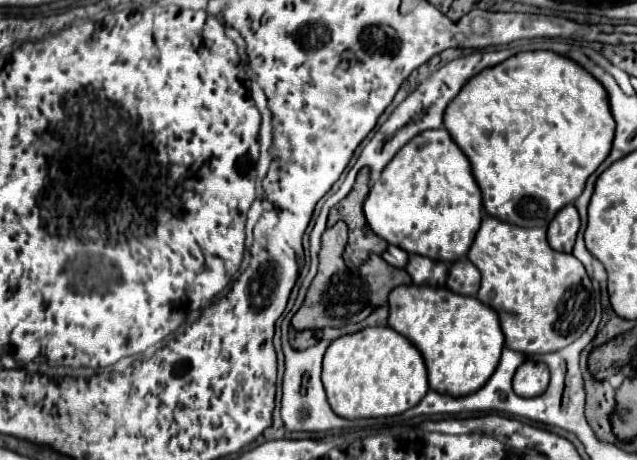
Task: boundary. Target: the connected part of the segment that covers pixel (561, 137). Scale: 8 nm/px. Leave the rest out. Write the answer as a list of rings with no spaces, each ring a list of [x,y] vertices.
[[[537,50],[537,52],[519,52],[507,60],[503,60],[497,66],[491,66],[487,70],[481,70],[479,74],[475,74],[473,78],[469,78],[463,86],[463,90],[451,100],[451,104],[445,110],[445,128],[451,134],[453,142],[463,150],[463,154],[469,158],[471,168],[473,168],[473,176],[483,192],[483,206],[485,210],[507,222],[507,224],[515,224],[515,226],[547,226],[551,222],[551,218],[567,204],[573,204],[579,194],[585,188],[587,178],[597,170],[597,166],[609,156],[611,152],[611,144],[615,138],[615,120],[611,116],[611,108],[609,108],[609,94],[603,88],[601,82],[597,82],[597,78],[593,78],[583,66],[579,66],[577,62],[573,62],[567,56],[561,56],[557,52],[551,50]]]

